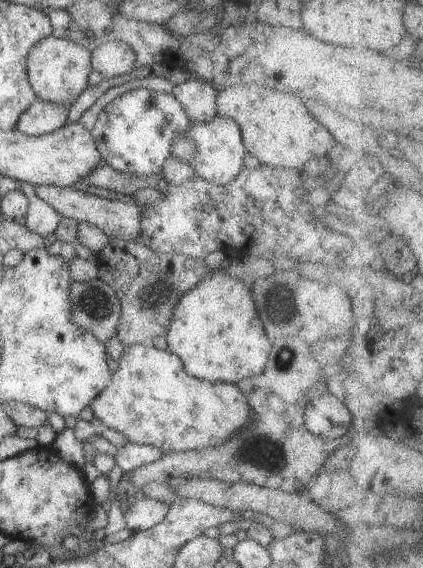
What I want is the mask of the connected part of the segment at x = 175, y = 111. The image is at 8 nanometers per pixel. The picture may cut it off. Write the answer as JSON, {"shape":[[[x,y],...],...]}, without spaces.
{"shape":[[[140,87],[117,96],[107,104],[99,113],[90,132],[100,156],[103,158],[103,164],[109,165],[119,172],[125,172],[125,174],[145,177],[151,176],[151,174],[159,176],[165,161],[171,157],[171,146],[173,146],[175,138],[185,134],[189,127],[189,116],[175,94]]]}

